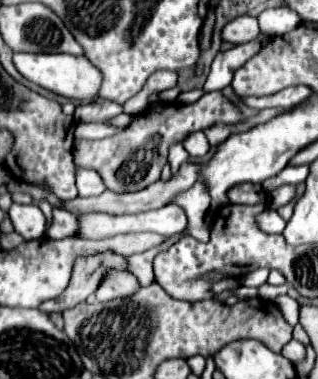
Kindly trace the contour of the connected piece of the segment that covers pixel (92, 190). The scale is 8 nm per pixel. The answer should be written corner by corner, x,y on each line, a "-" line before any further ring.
75,166
75,178
77,178
79,196
99,196
99,194
105,192
103,180
101,180
99,174
95,174
95,170
91,170
91,168

